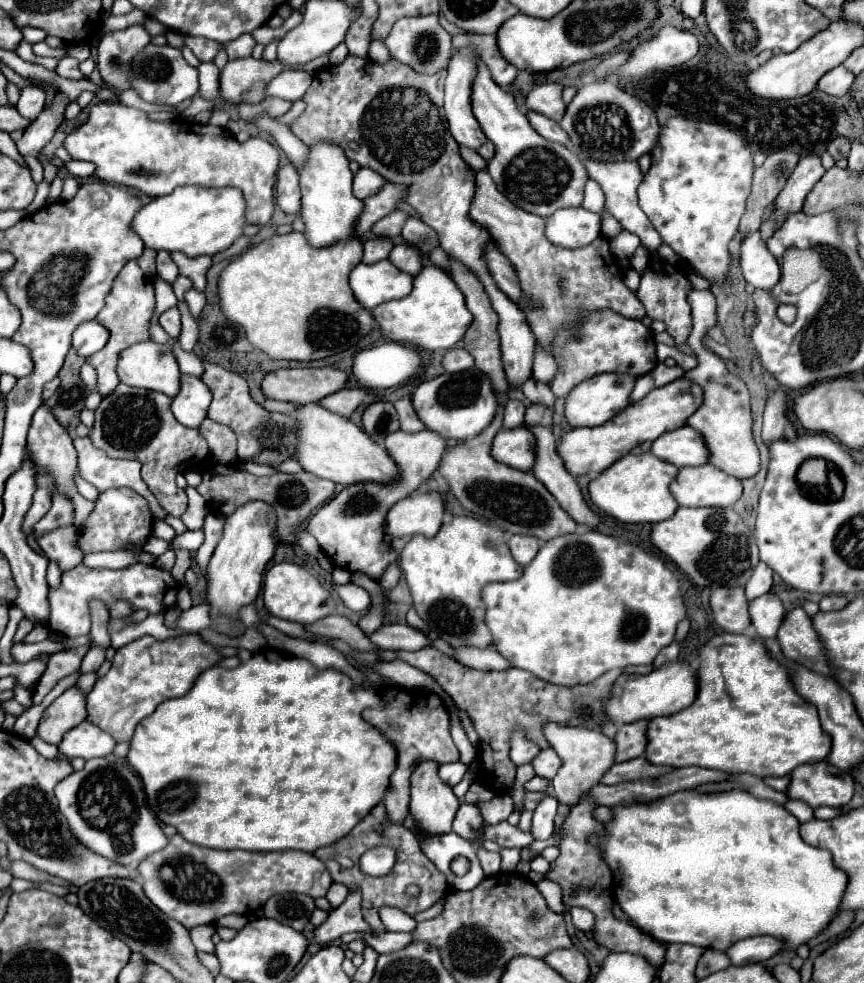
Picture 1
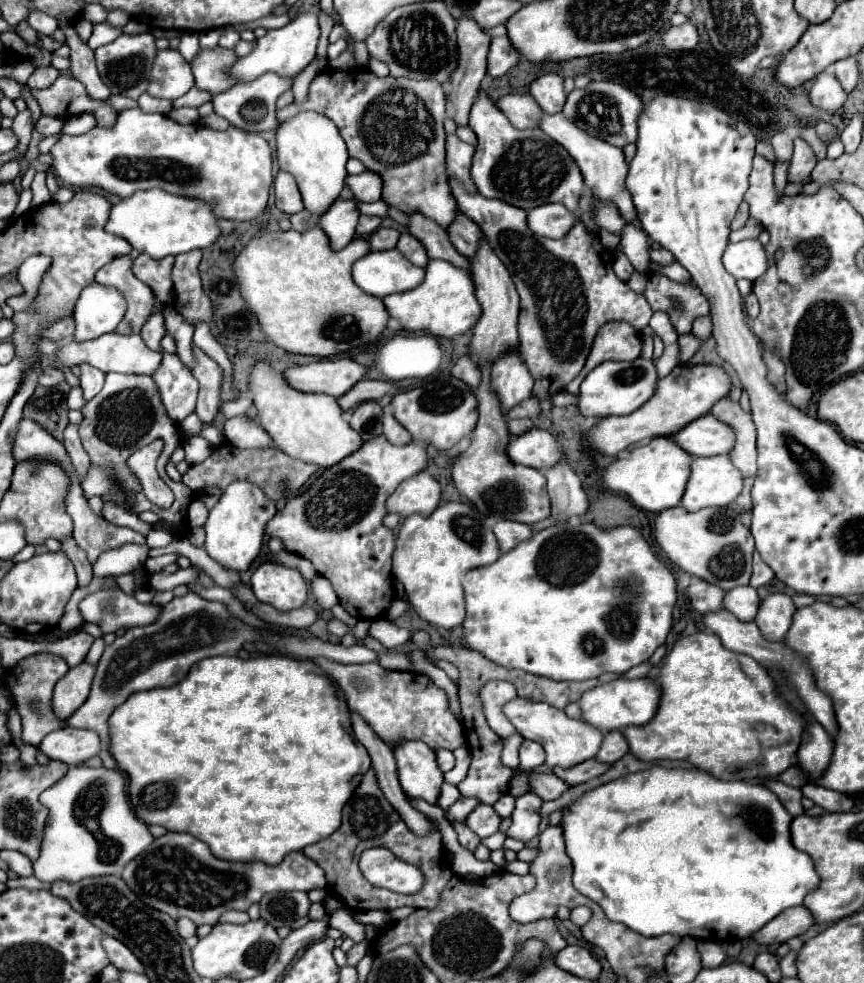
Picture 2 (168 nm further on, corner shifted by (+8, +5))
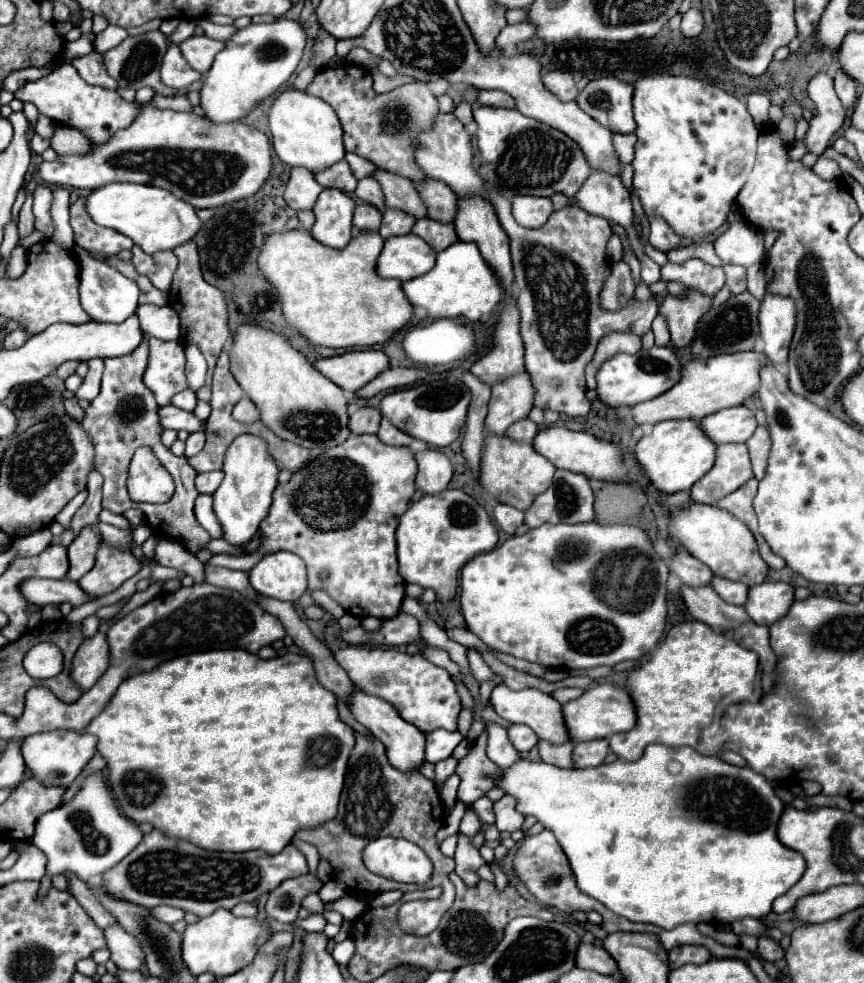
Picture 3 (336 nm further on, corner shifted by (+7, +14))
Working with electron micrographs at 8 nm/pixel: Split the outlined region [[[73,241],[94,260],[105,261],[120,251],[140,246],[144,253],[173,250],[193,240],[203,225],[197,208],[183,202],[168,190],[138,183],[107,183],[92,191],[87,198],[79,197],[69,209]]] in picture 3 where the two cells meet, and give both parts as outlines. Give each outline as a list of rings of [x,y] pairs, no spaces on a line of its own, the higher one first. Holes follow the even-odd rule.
[[[107,183],[92,191],[86,200],[87,214],[103,228],[112,229],[128,236],[140,246],[144,253],[154,254],[162,250],[173,250],[193,240],[203,225],[197,208],[183,202],[168,190],[138,183]]]
[[[79,197],[69,209],[73,241],[87,252],[94,260],[105,261],[107,257],[117,255],[120,251],[131,250],[135,242],[128,236],[109,228],[98,226],[87,214],[87,198]]]

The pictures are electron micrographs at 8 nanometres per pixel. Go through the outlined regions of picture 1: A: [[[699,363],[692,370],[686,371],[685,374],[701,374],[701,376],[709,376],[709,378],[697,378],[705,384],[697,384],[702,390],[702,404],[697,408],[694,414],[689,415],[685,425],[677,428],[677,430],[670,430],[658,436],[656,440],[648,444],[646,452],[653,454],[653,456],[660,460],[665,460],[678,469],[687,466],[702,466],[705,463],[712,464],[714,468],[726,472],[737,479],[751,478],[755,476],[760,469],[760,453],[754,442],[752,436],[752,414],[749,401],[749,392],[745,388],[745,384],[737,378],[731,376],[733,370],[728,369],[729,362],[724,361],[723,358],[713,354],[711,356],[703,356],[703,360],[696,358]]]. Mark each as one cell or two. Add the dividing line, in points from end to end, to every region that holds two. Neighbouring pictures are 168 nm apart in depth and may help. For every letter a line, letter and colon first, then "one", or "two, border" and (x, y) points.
A: two, border (685, 425), (692, 427), (700, 435), (707, 450), (708, 462)

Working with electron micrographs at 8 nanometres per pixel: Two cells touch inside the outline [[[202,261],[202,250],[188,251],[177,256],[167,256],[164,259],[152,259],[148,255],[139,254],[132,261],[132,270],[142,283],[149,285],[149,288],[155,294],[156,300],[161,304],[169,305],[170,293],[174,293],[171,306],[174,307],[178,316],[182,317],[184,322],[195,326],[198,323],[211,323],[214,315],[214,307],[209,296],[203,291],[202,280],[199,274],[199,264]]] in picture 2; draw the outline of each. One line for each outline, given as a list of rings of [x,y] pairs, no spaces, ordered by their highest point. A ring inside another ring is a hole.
[[[202,250],[188,251],[175,256],[172,270],[174,298],[171,306],[184,322],[195,326],[198,323],[211,323],[214,307],[209,296],[203,291],[199,274]]]
[[[139,254],[132,261],[132,270],[142,283],[149,285],[155,294],[156,300],[161,304],[169,305],[170,293],[173,291],[172,270],[175,256],[167,256],[164,259],[152,259],[148,255]]]

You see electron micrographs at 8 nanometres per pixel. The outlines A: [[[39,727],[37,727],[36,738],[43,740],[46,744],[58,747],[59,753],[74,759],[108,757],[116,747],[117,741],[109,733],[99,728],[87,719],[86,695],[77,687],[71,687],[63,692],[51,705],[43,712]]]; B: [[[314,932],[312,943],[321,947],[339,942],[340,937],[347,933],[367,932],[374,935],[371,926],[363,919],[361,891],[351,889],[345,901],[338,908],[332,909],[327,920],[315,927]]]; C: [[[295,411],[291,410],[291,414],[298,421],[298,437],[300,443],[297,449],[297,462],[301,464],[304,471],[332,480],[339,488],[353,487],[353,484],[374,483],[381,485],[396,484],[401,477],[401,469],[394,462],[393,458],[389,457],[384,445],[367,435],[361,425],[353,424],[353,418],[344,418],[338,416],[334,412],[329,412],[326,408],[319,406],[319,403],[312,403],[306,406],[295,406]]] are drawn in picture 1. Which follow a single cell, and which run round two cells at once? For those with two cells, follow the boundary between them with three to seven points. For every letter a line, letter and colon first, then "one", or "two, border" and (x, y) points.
A: two, border (85, 719), (71, 727), (62, 736), (58, 746)
B: one
C: one

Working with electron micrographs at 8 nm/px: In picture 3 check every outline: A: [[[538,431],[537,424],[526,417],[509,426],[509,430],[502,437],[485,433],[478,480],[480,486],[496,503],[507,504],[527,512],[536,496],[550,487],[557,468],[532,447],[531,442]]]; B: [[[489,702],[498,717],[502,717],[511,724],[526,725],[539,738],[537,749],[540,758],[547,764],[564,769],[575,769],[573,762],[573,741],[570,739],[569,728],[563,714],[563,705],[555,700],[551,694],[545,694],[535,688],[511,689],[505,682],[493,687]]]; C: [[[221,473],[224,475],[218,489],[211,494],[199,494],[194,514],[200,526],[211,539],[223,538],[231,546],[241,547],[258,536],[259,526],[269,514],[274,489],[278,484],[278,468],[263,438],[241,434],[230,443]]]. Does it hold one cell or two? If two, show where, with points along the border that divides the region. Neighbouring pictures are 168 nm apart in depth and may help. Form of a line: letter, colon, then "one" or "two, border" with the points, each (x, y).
A: two, border (505, 435), (515, 441), (530, 443)
B: two, border (539, 740), (544, 739), (551, 744), (567, 742), (571, 744)
C: two, border (213, 495), (211, 508), (221, 528), (223, 537)

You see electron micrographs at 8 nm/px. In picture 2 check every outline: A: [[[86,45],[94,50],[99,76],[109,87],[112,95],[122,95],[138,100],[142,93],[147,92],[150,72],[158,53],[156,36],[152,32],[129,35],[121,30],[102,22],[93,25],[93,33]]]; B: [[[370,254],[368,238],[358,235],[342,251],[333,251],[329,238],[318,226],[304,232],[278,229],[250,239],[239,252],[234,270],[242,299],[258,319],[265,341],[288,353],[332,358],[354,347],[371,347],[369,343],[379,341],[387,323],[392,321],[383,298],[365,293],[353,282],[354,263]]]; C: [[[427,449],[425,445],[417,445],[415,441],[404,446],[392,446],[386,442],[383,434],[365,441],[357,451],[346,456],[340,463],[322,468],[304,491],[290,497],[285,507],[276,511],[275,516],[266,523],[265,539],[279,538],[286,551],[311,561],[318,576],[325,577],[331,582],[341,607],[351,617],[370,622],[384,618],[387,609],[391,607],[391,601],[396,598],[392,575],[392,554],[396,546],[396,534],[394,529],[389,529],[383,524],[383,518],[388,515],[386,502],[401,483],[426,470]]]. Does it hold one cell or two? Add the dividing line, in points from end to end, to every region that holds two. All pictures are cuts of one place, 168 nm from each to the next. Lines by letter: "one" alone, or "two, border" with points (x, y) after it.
A: two, border (121, 33), (110, 42), (98, 46), (94, 50)
B: one
C: one

